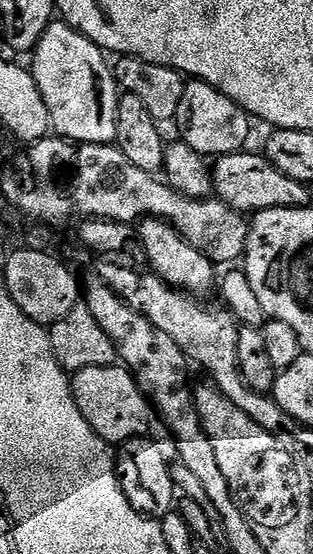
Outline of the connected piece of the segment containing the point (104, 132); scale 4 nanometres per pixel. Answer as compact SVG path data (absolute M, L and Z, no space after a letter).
M56 19L46 27L42 39L31 54L30 68L34 75L34 83L38 83L38 91L42 91L42 99L46 99L53 130L59 136L73 143L86 145L110 145L115 142L118 105L122 93L116 84L113 66L110 61L108 65L107 59L109 60L105 50L74 27L70 27L67 21Z

